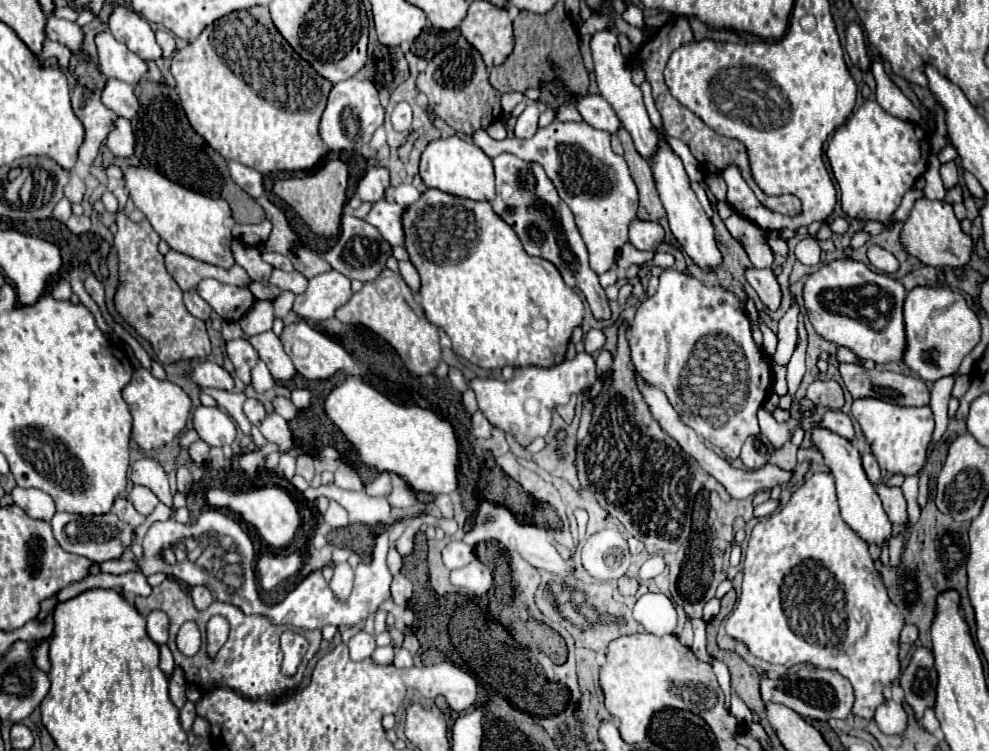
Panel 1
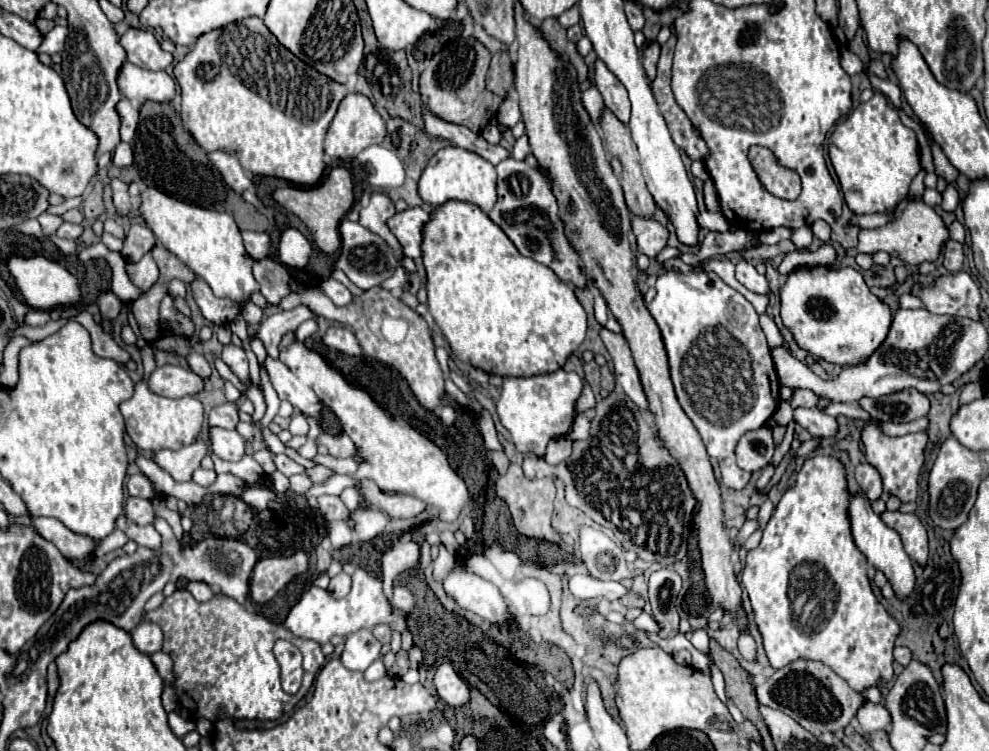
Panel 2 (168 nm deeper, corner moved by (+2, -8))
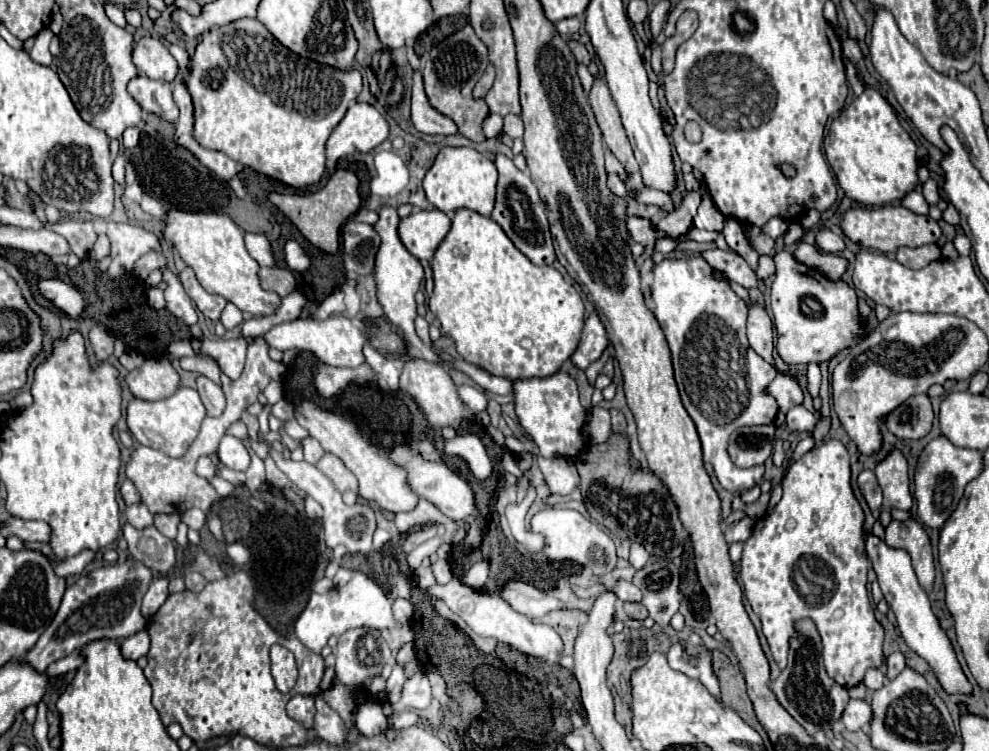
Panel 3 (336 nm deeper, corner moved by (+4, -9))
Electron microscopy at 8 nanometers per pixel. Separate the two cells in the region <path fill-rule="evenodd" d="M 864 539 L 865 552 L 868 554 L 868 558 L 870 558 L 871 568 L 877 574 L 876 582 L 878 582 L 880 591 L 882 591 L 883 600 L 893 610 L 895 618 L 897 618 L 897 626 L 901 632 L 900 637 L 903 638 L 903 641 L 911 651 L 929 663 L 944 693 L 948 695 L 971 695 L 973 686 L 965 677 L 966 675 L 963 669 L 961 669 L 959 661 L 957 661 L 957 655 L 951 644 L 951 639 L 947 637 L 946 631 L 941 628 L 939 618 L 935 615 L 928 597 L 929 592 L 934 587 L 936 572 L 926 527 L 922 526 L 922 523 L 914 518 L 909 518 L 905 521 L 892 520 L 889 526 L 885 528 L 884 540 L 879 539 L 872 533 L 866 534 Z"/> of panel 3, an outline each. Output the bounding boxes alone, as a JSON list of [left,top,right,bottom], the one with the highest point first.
[[884,519,935,594],[864,533,973,695]]

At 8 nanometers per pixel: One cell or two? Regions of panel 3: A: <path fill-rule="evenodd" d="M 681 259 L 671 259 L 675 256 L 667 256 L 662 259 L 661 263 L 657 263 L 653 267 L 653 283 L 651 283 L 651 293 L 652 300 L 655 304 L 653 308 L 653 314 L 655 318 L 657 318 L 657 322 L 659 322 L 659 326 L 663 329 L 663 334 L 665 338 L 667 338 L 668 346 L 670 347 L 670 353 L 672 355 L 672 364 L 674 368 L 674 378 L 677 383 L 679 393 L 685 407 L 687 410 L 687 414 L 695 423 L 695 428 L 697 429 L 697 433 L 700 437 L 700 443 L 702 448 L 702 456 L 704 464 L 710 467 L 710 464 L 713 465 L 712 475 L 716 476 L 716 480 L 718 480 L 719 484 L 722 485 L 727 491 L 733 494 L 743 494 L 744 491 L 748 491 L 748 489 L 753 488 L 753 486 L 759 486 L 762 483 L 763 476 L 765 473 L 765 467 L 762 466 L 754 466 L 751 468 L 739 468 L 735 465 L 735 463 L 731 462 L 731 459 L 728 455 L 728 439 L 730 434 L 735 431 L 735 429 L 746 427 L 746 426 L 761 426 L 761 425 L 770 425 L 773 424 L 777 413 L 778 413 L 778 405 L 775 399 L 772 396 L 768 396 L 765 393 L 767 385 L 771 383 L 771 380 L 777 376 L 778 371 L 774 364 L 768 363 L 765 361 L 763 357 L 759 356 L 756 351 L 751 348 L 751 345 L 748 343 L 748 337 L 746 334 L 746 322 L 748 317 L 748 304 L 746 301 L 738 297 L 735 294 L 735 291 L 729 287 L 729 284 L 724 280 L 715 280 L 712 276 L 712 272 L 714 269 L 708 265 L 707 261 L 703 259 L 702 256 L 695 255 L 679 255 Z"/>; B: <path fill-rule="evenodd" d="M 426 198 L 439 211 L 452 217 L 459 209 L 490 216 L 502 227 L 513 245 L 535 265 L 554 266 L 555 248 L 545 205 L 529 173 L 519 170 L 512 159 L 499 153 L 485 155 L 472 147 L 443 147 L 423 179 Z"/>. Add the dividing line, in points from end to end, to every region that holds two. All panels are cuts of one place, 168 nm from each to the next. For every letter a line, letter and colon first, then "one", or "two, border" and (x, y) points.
A: one
B: two, border (492, 156), (497, 171), (497, 182), (495, 185), (495, 201), (490, 216)

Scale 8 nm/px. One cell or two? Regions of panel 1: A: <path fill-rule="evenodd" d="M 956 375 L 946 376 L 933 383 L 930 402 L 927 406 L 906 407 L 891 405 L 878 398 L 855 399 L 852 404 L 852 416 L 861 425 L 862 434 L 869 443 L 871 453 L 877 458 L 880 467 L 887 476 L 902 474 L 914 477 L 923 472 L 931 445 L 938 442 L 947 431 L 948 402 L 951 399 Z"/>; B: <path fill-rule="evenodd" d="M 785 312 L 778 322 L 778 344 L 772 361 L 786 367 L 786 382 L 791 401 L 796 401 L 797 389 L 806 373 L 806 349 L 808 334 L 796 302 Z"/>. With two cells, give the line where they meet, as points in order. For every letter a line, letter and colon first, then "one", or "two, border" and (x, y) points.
A: two, border (928, 405), (933, 414), (933, 430), (931, 434), (931, 441), (933, 443)
B: two, border (800, 315), (797, 318), (797, 341), (786, 367)

